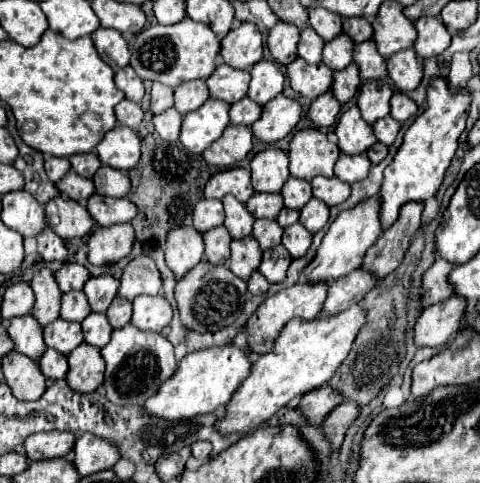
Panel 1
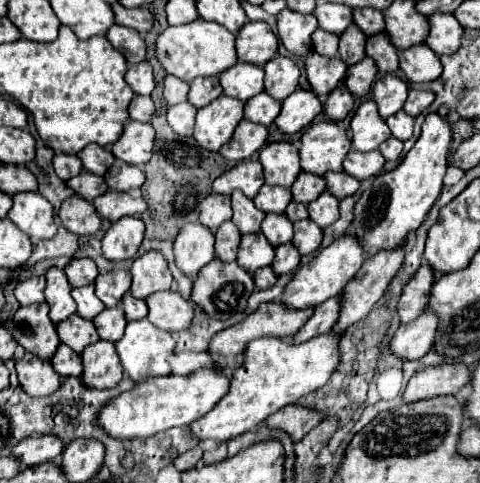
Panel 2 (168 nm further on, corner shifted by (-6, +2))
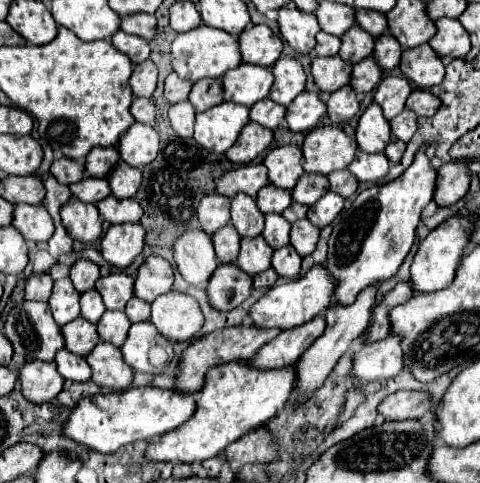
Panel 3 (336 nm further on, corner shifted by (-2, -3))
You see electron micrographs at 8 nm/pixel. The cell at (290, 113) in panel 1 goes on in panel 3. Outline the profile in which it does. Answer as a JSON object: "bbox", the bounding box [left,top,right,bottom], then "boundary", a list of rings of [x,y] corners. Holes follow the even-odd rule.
{"bbox":[286,93,326,131],"boundary":[[[300,93],[286,111],[286,123],[292,131],[310,131],[318,125],[320,117],[326,113],[326,105],[318,93]]]}

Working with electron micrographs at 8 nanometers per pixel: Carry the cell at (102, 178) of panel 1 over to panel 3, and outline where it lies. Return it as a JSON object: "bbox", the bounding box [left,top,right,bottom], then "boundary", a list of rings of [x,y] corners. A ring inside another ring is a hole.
{"bbox":[108,161,142,199],"boundary":[[[120,161],[114,167],[114,171],[108,175],[108,183],[110,183],[114,197],[118,197],[118,199],[134,197],[136,191],[140,189],[140,183],[142,183],[142,171]]]}

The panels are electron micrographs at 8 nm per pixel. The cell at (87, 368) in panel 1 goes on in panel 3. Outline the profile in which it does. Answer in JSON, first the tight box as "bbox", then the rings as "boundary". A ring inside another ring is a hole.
{"bbox":[86,343,134,391],"boundary":[[[98,343],[90,355],[86,357],[92,369],[92,381],[100,387],[108,387],[112,391],[122,391],[132,385],[134,371],[124,363],[118,347],[110,343]]]}

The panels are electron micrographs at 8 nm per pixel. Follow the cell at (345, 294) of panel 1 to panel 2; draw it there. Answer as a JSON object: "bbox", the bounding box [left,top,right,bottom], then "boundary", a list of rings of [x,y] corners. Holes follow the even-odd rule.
{"bbox":[292,296,340,344],"boundary":[[[338,296],[322,302],[320,306],[314,308],[314,314],[310,316],[310,320],[292,336],[292,344],[302,344],[302,342],[306,342],[310,338],[316,338],[320,334],[330,332],[332,326],[336,324],[338,316],[340,316]]]}

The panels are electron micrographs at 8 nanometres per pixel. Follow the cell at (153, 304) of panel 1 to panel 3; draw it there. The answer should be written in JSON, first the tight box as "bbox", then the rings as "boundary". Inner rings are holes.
{"bbox":[150,293,202,341],"boundary":[[[164,293],[152,301],[150,321],[168,341],[190,341],[202,327],[198,303],[184,293]]]}

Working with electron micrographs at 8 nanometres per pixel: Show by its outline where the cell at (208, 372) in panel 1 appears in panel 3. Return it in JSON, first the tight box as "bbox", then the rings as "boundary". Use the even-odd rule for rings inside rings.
{"bbox":[64,385,196,453],"boundary":[[[152,385],[130,387],[126,391],[112,391],[106,395],[86,397],[72,411],[64,435],[100,453],[114,453],[128,443],[146,439],[152,441],[174,427],[186,423],[196,411],[194,393],[182,393],[176,389],[160,389]]]}

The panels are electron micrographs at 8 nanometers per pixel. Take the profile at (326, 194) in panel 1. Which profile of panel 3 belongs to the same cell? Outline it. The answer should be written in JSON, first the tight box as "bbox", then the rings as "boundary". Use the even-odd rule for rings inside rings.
{"bbox":[328,171,358,199],"boundary":[[[334,171],[334,175],[328,175],[328,181],[330,181],[330,191],[338,193],[344,199],[354,195],[358,189],[358,181],[354,179],[354,175],[350,175],[350,171]]]}

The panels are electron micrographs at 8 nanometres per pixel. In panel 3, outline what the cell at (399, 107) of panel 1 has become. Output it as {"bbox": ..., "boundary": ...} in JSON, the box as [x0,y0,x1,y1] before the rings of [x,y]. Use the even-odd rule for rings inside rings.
{"bbox":[406,89,440,117],"boundary":[[[414,89],[406,101],[406,109],[414,111],[418,117],[430,117],[438,109],[440,99],[434,97],[430,91],[424,89]]]}

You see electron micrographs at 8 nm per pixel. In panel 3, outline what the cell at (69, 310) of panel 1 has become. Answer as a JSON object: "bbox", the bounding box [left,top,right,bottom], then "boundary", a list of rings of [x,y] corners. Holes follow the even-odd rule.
{"bbox":[80,289,106,323],"boundary":[[[94,289],[80,295],[80,307],[82,307],[82,317],[90,323],[96,323],[102,317],[102,313],[106,311],[98,291],[94,291]]]}

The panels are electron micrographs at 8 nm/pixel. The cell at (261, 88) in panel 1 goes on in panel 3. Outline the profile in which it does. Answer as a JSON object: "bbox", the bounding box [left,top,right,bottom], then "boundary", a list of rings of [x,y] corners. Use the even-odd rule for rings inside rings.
{"bbox":[268,57,306,107],"boundary":[[[280,57],[272,65],[272,73],[274,73],[274,83],[270,87],[268,97],[286,107],[296,99],[296,95],[300,95],[304,91],[306,73],[304,73],[300,61],[292,59],[292,57]]]}

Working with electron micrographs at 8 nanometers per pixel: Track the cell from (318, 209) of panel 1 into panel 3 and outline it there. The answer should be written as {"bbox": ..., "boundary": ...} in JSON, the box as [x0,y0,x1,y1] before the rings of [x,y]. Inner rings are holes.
{"bbox":[308,191,344,229],"boundary":[[[328,191],[326,195],[322,195],[322,199],[318,199],[308,209],[308,221],[322,229],[322,227],[330,225],[336,219],[336,215],[342,211],[342,207],[344,207],[344,199],[336,193]]]}

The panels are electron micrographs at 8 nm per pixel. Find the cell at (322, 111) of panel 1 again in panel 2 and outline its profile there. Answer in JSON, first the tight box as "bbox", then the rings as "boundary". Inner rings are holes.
{"bbox":[324,84,354,122],"boundary":[[[344,84],[334,88],[324,102],[324,114],[334,122],[346,118],[352,108],[354,108],[354,96],[346,90]]]}

